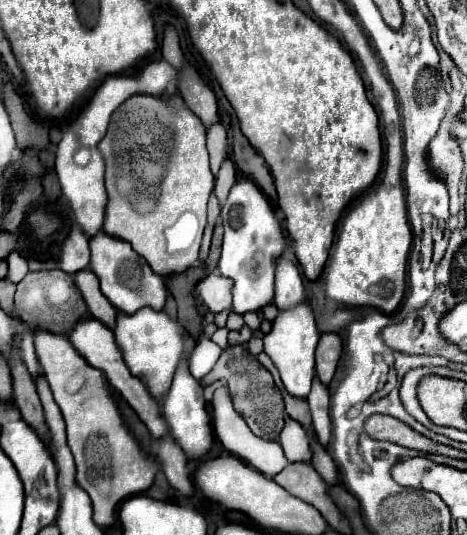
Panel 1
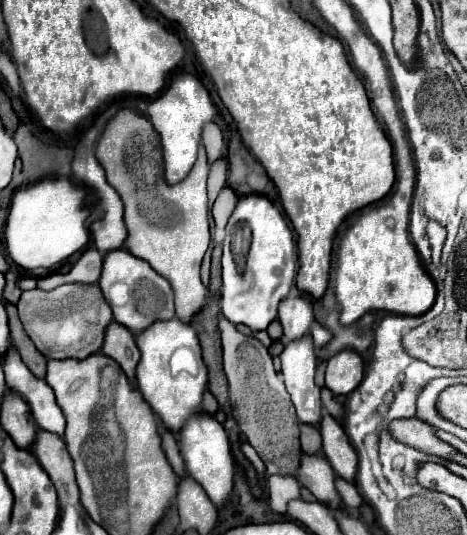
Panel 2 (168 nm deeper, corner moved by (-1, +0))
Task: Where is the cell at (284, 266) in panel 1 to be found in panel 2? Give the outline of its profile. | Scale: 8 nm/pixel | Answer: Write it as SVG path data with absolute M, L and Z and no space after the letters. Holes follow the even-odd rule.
M288 296L280 304L278 320L284 328L282 342L290 342L290 340L298 340L298 338L306 336L310 332L312 322L314 322L310 300L304 298L304 296L298 296L298 298Z

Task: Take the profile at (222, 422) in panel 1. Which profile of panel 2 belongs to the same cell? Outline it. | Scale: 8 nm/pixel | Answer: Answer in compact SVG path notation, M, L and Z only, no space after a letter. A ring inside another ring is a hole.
M270 476L268 486L268 504L274 512L286 516L288 502L300 500L300 484L292 476Z

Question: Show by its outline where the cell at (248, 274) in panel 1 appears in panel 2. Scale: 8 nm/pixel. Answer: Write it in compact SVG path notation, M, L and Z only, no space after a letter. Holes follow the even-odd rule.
M250 194L246 198L240 198L236 204L234 214L230 216L230 222L226 226L226 240L224 240L224 254L222 254L222 298L220 298L220 308L222 314L236 326L244 324L252 332L266 330L270 322L278 318L278 304L288 298L292 286L294 286L294 276L296 276L296 266L298 266L298 256L294 248L294 236L282 218L280 210L268 200L258 194ZM238 226L250 226L252 230L252 246L246 256L246 262L236 264L234 256L230 252L230 236L236 232Z

